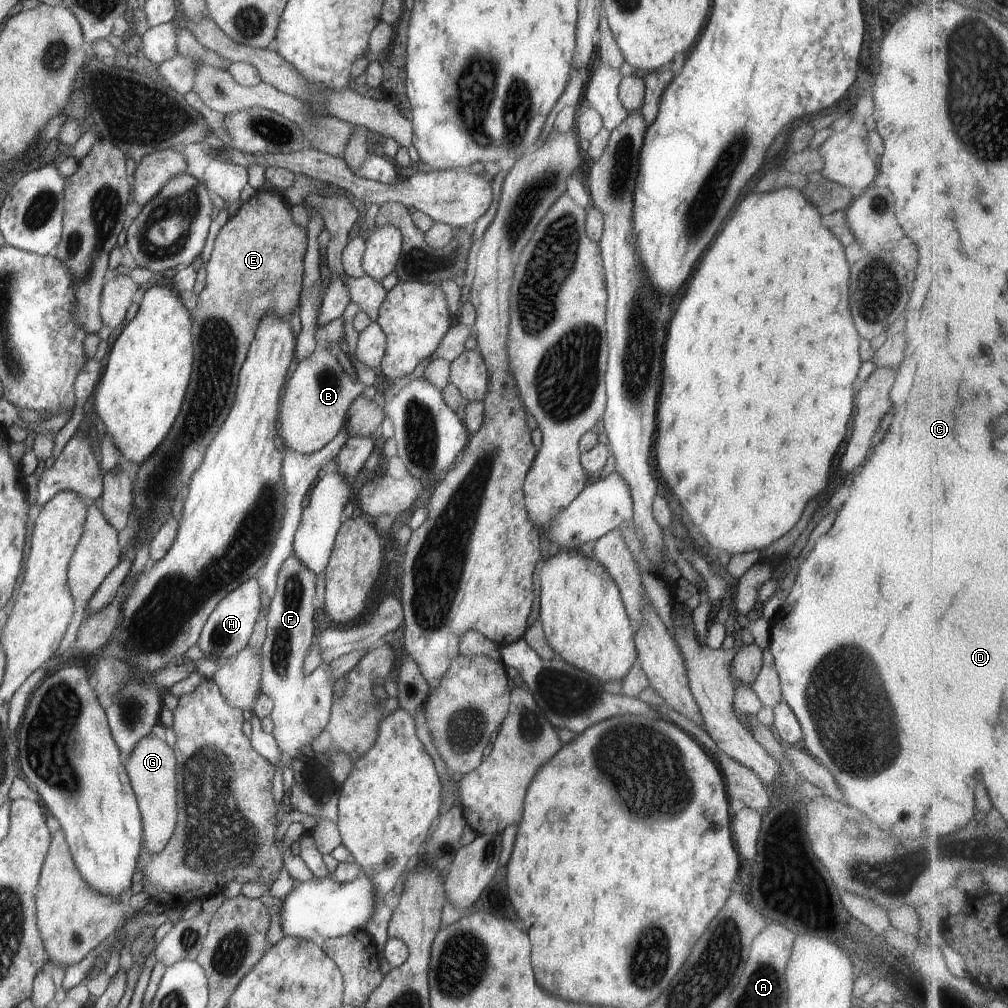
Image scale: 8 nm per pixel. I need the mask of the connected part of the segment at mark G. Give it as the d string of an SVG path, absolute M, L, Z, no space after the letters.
M150 733L136 743L124 763L142 815L143 848L149 853L160 852L168 844L177 823L175 752L165 740Z

